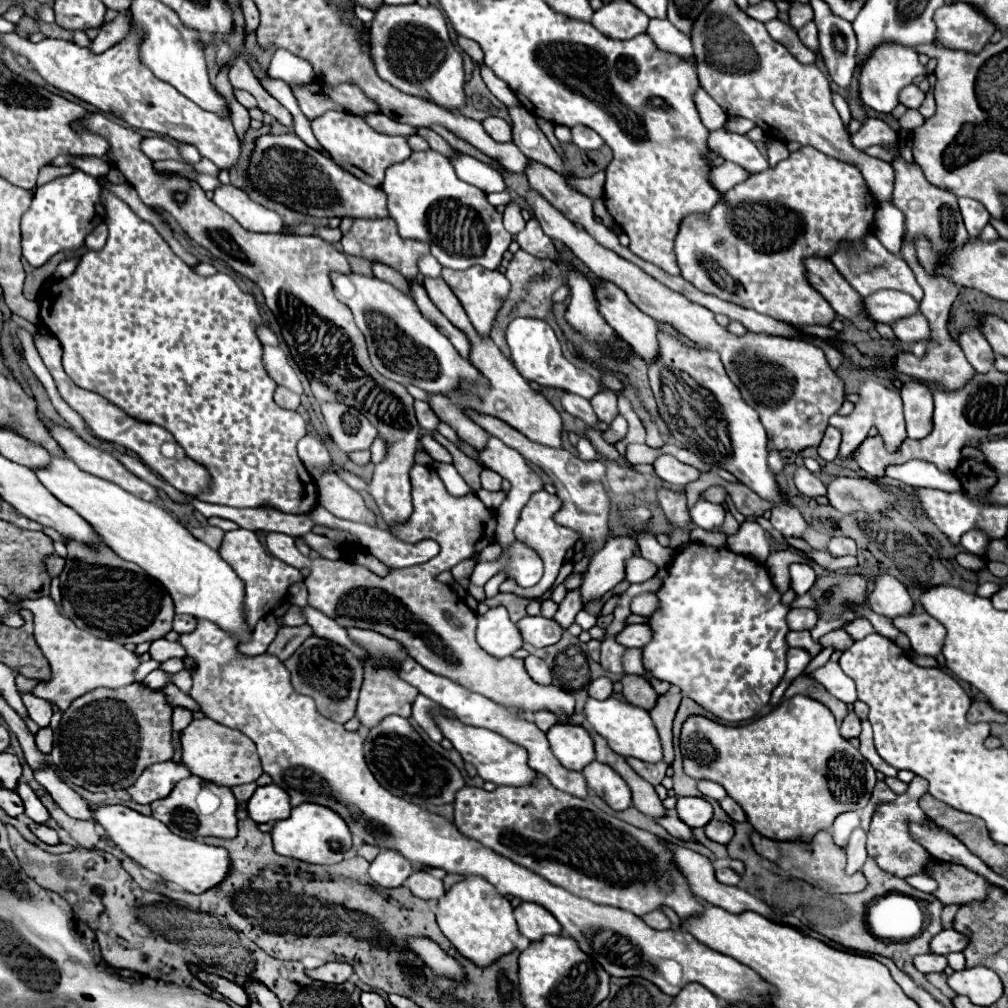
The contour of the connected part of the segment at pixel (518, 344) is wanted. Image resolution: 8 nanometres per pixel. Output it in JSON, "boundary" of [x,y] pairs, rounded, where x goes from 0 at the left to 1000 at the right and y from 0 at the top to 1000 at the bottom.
{"boundary":[[[526,314],[510,316],[502,326],[502,340],[506,344],[508,360],[512,362],[512,366],[522,378],[530,378],[538,384],[550,384],[550,386],[558,386],[563,390],[571,390],[579,396],[587,396],[595,388],[591,376],[585,370],[571,364],[558,352],[556,338],[542,318],[526,316]]]}

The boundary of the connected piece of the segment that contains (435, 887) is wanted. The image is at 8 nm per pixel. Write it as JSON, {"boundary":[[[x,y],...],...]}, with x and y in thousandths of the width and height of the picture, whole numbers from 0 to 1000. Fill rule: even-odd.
{"boundary":[[[411,864],[405,874],[403,874],[405,882],[409,884],[411,890],[415,892],[437,892],[440,888],[440,878],[437,872],[433,872],[431,868],[427,868],[425,864]]]}

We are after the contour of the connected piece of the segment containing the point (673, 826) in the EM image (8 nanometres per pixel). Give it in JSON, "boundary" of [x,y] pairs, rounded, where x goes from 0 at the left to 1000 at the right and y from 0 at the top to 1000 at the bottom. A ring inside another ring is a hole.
{"boundary":[[[663,807],[663,809],[659,809],[659,811],[655,811],[655,813],[649,813],[649,814],[651,814],[653,818],[657,818],[657,820],[659,820],[667,830],[671,830],[671,832],[677,832],[677,834],[685,834],[685,832],[687,832],[685,820],[683,820],[681,816],[677,816],[671,807]]]}

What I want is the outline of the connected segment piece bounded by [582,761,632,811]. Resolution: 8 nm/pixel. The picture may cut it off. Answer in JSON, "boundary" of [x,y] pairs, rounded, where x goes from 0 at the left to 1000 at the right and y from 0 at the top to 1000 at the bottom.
{"boundary":[[[587,755],[583,763],[579,763],[579,773],[583,781],[597,793],[601,795],[609,805],[619,805],[627,799],[627,789],[625,781],[621,775],[603,759]]]}

